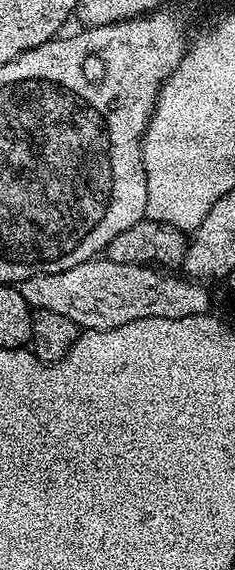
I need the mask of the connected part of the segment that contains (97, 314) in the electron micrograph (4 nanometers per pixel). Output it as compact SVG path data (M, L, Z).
M98 256L83 264L75 264L75 268L67 268L63 272L47 272L24 278L19 289L23 300L27 300L34 311L59 312L59 316L67 316L67 320L85 330L110 330L131 324L131 320L144 318L197 318L201 314L210 313L209 294L201 287L204 285L185 276L176 278L173 274L176 273L162 272L152 266L119 264L107 256Z

